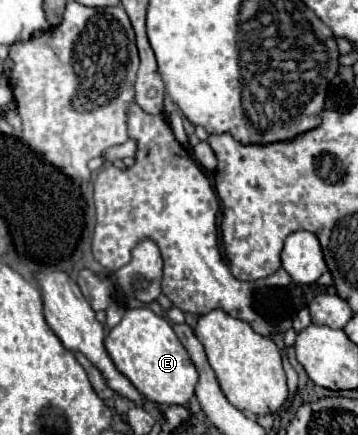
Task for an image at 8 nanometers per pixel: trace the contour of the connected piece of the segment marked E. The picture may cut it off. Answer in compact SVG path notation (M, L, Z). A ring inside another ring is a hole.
M127 309L121 323L115 325L105 337L105 349L115 367L135 385L135 389L147 401L159 405L187 405L193 397L197 369L169 321L157 317L151 309Z

